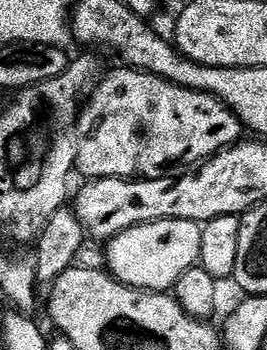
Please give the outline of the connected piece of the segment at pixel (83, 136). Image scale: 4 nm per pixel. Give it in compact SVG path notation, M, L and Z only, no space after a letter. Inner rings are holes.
M121 65L118 68L118 71L106 70L96 80L77 116L75 167L78 172L82 171L86 175L86 180L168 179L196 168L212 155L218 155L224 147L232 147L242 138L243 128L235 113L214 95L180 87L158 75L135 71L132 67Z

